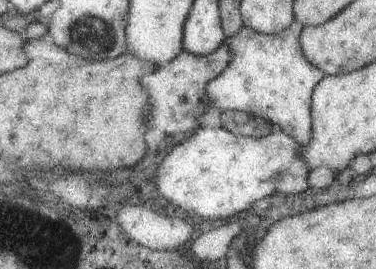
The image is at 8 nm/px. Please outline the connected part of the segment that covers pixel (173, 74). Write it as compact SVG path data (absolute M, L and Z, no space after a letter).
M226 43L221 45L217 52L207 56L197 56L184 50L174 61L167 66L162 66L154 73L145 75L141 79L143 89L151 97L151 113L148 114L149 130L159 130L165 136L173 133L187 133L199 129L199 117L205 113L212 112L213 103L209 101L207 95L207 85L209 81L217 79L225 69L231 65L233 55L231 47Z

